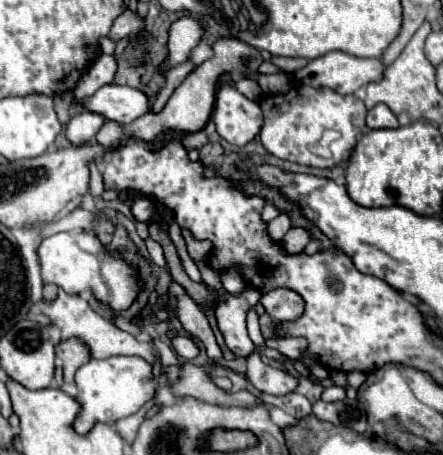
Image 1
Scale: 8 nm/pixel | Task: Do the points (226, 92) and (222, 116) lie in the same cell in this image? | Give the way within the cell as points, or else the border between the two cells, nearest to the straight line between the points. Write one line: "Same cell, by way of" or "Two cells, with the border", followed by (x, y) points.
Same cell, by way of (221, 104)

